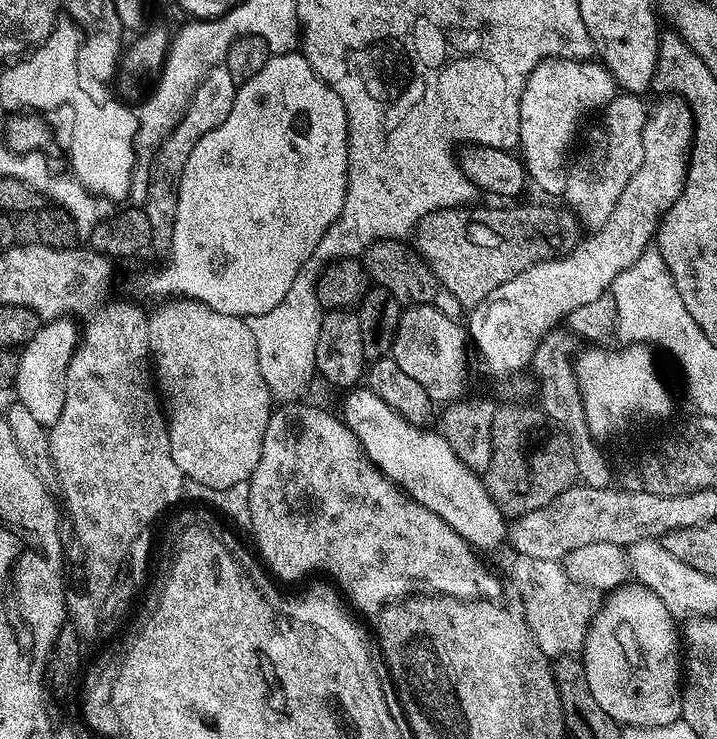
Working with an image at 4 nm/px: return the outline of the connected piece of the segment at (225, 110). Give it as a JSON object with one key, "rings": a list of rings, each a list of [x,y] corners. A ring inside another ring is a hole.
{"rings":[[[217,66],[210,69],[204,81],[197,86],[196,93],[192,95],[192,101],[188,103],[188,109],[184,111],[176,129],[159,141],[160,149],[152,160],[152,177],[148,180],[148,197],[142,201],[143,210],[150,218],[153,241],[157,245],[167,245],[172,239],[172,227],[180,197],[180,176],[194,151],[194,146],[198,146],[198,142],[202,142],[202,138],[206,138],[210,130],[226,122],[226,117],[234,106],[237,87],[238,82],[230,78],[228,68]]]}

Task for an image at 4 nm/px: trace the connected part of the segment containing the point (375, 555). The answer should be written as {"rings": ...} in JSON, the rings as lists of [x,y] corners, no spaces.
{"rings":[[[284,402],[273,411],[272,417],[268,419],[266,434],[262,438],[262,450],[258,458],[258,466],[254,470],[251,480],[249,480],[250,518],[252,519],[250,535],[256,539],[257,549],[255,548],[255,551],[258,553],[259,559],[266,565],[267,571],[273,577],[279,578],[278,576],[281,576],[284,580],[300,580],[307,572],[329,572],[336,579],[337,585],[335,584],[335,587],[343,593],[346,600],[346,595],[348,595],[349,601],[347,600],[347,603],[353,609],[356,607],[358,611],[372,616],[371,618],[379,617],[380,610],[385,604],[393,603],[405,597],[409,593],[407,591],[415,584],[425,584],[428,587],[425,589],[463,600],[499,597],[496,596],[500,592],[499,582],[484,569],[484,564],[476,557],[479,555],[474,551],[472,545],[465,542],[445,520],[438,518],[438,514],[426,510],[426,506],[422,506],[412,499],[404,489],[393,484],[387,476],[383,476],[380,469],[368,461],[368,455],[364,452],[364,447],[360,445],[358,438],[348,429],[348,425],[339,415],[331,416],[326,409],[315,408],[314,405],[308,403]]]}

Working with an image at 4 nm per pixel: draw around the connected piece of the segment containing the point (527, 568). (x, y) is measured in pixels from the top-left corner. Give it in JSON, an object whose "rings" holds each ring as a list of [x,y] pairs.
{"rings":[[[517,555],[515,559],[512,564],[512,580],[516,583],[516,592],[520,595],[519,607],[524,613],[524,620],[528,623],[532,640],[538,642],[542,654],[546,654],[549,658],[579,653],[583,649],[584,638],[594,615],[593,605],[588,605],[589,593],[574,582],[570,582],[557,561],[522,555]]]}

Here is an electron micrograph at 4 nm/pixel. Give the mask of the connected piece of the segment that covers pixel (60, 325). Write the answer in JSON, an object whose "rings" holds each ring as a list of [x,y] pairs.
{"rings":[[[68,320],[49,321],[34,334],[34,338],[25,344],[19,353],[20,369],[16,375],[14,392],[17,392],[19,403],[30,410],[30,414],[41,418],[55,418],[62,414],[66,402],[66,378],[78,343],[78,334]]]}

